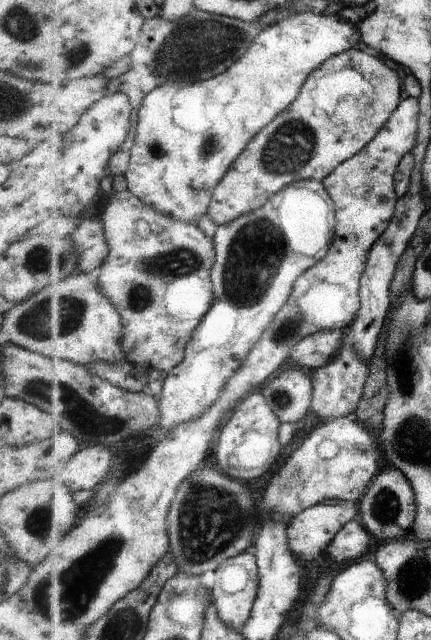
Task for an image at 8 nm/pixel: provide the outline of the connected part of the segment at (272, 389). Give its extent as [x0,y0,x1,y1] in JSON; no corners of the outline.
[264,366,315,424]

